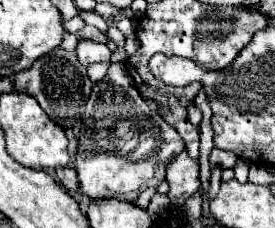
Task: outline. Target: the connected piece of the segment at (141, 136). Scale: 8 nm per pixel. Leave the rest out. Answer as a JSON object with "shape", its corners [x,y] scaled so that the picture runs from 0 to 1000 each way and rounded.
{"shape":[[[404,281],[375,360],[360,360],[338,386],[316,447],[309,509],[302,509],[302,544],[280,596],[287,596],[287,640],[273,684],[273,746],[287,763],[295,842],[309,860],[331,860],[338,877],[375,860],[469,877],[469,851],[513,842],[505,825],[527,807],[527,789],[542,798],[535,816],[571,816],[600,781],[600,728],[673,649],[658,596],[644,588],[629,553],[615,544],[578,553],[578,500],[542,482],[505,395],[491,386],[455,281]]]}

